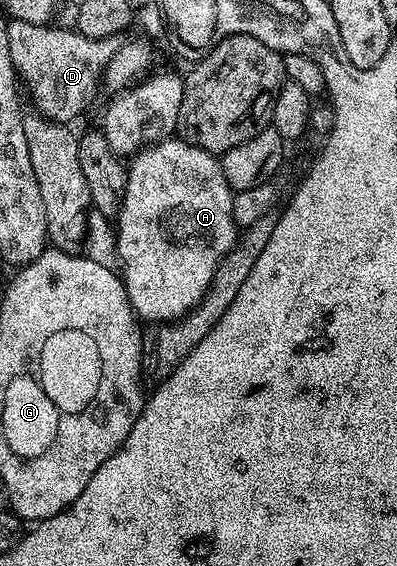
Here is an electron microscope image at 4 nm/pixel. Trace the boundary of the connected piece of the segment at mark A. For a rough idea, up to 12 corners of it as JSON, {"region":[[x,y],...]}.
{"region":[[220,159],[128,161],[115,217],[138,321],[201,303],[239,229]]}

